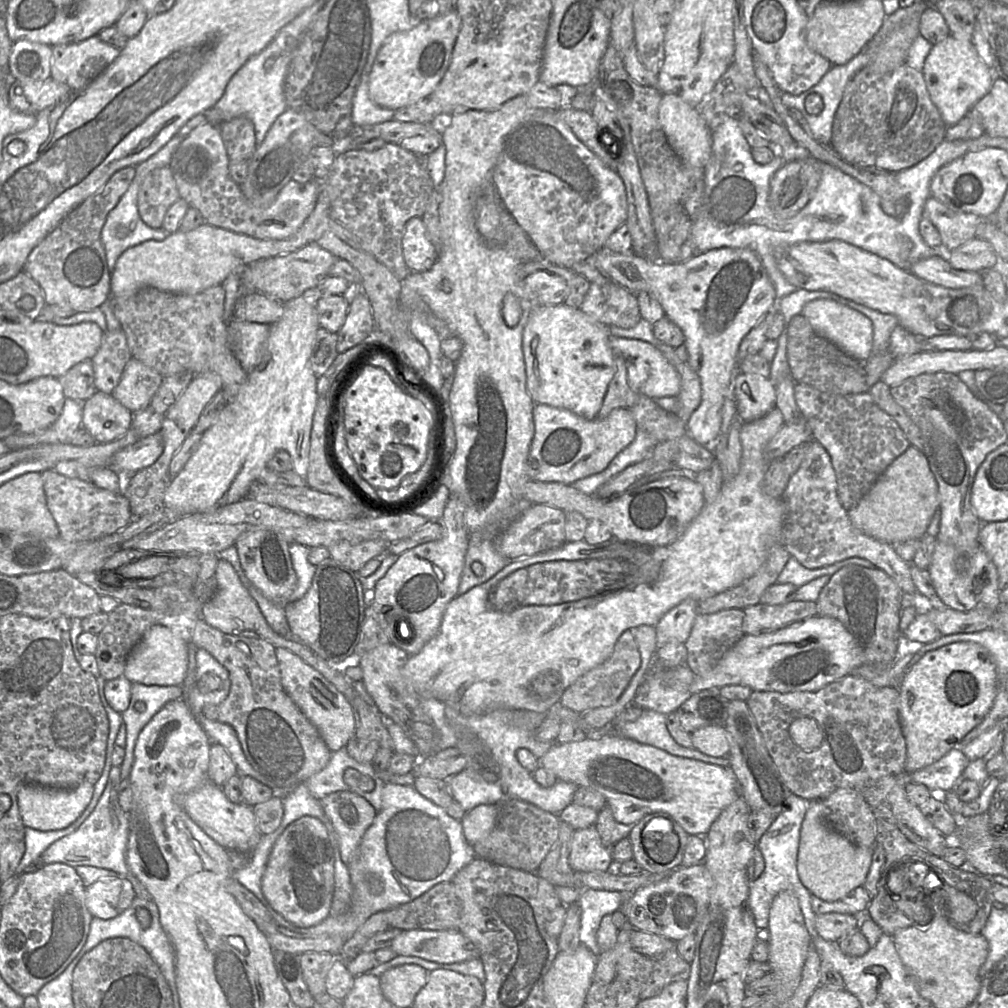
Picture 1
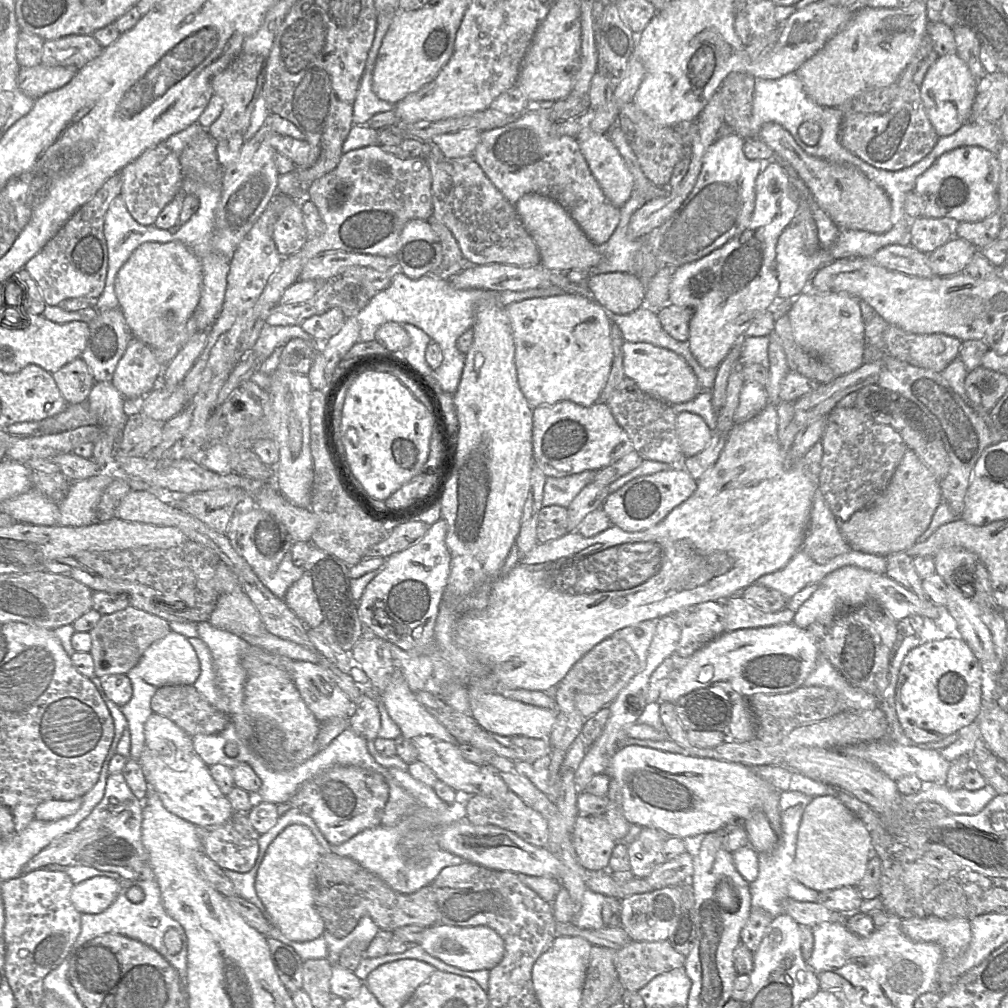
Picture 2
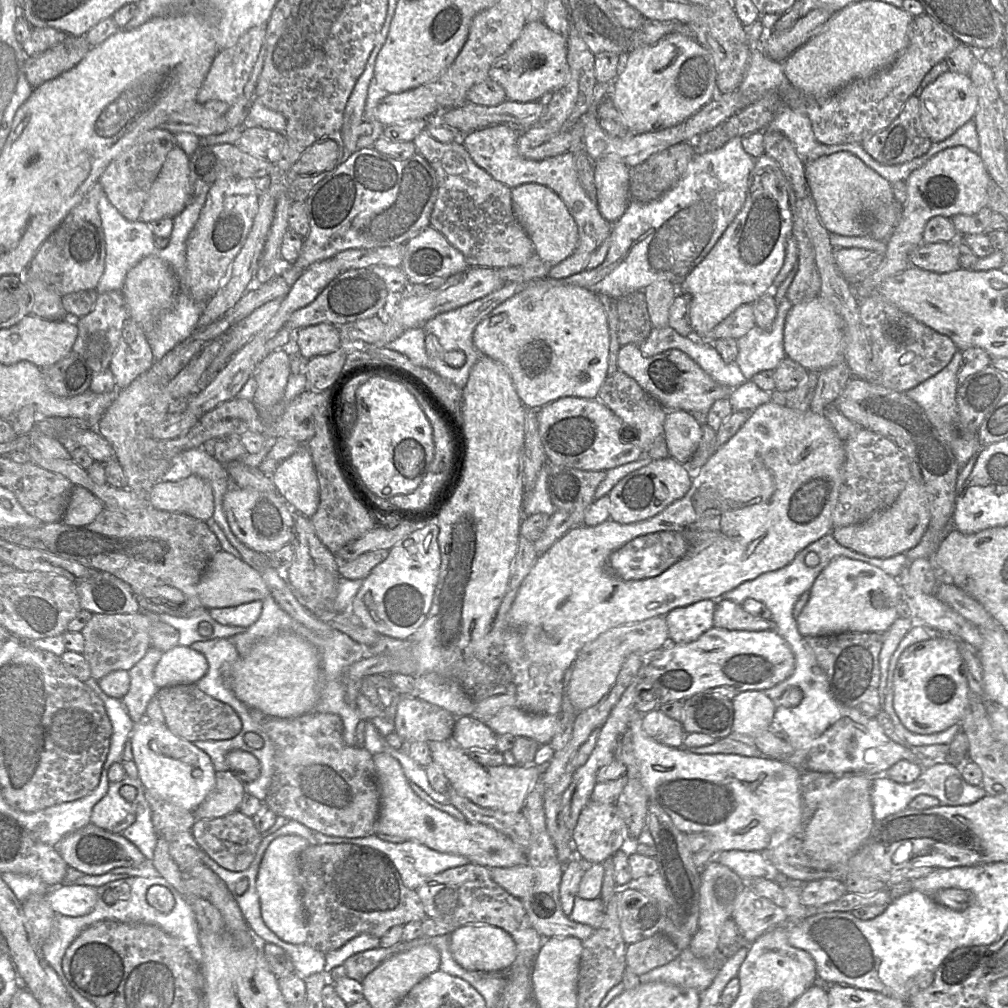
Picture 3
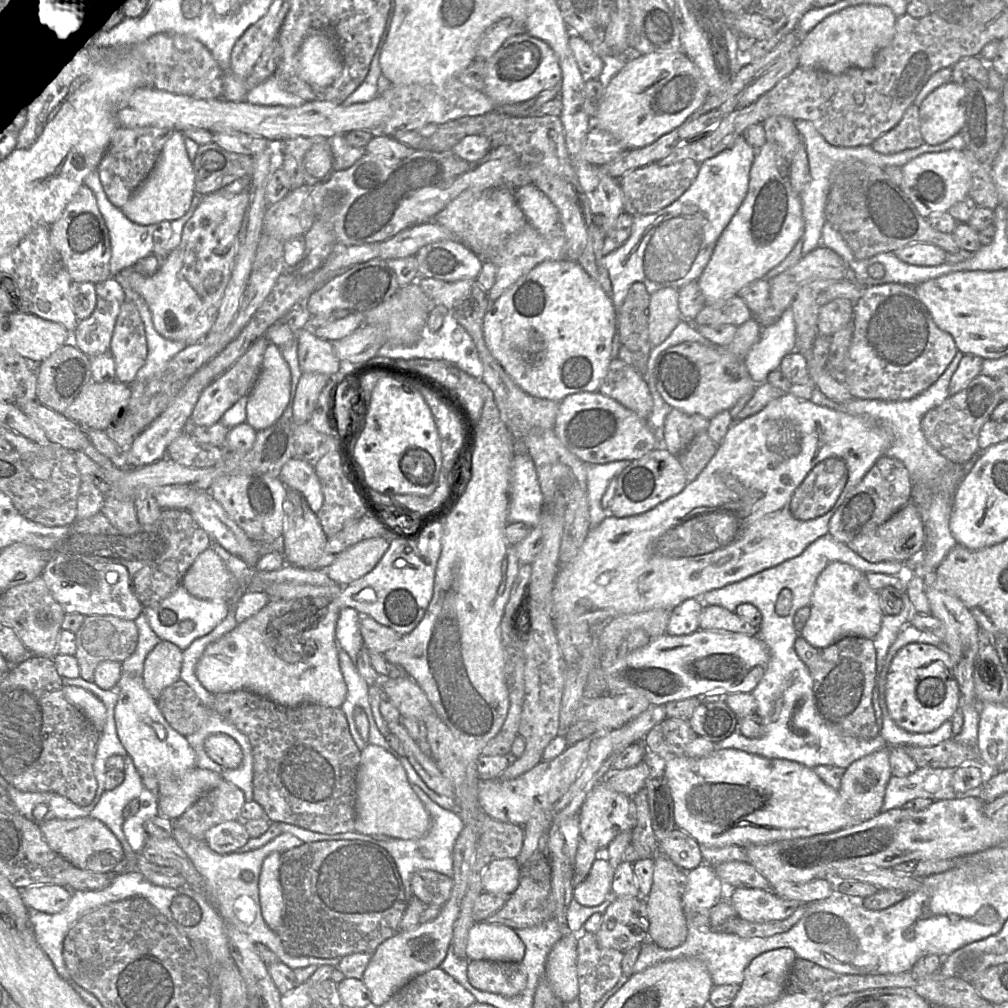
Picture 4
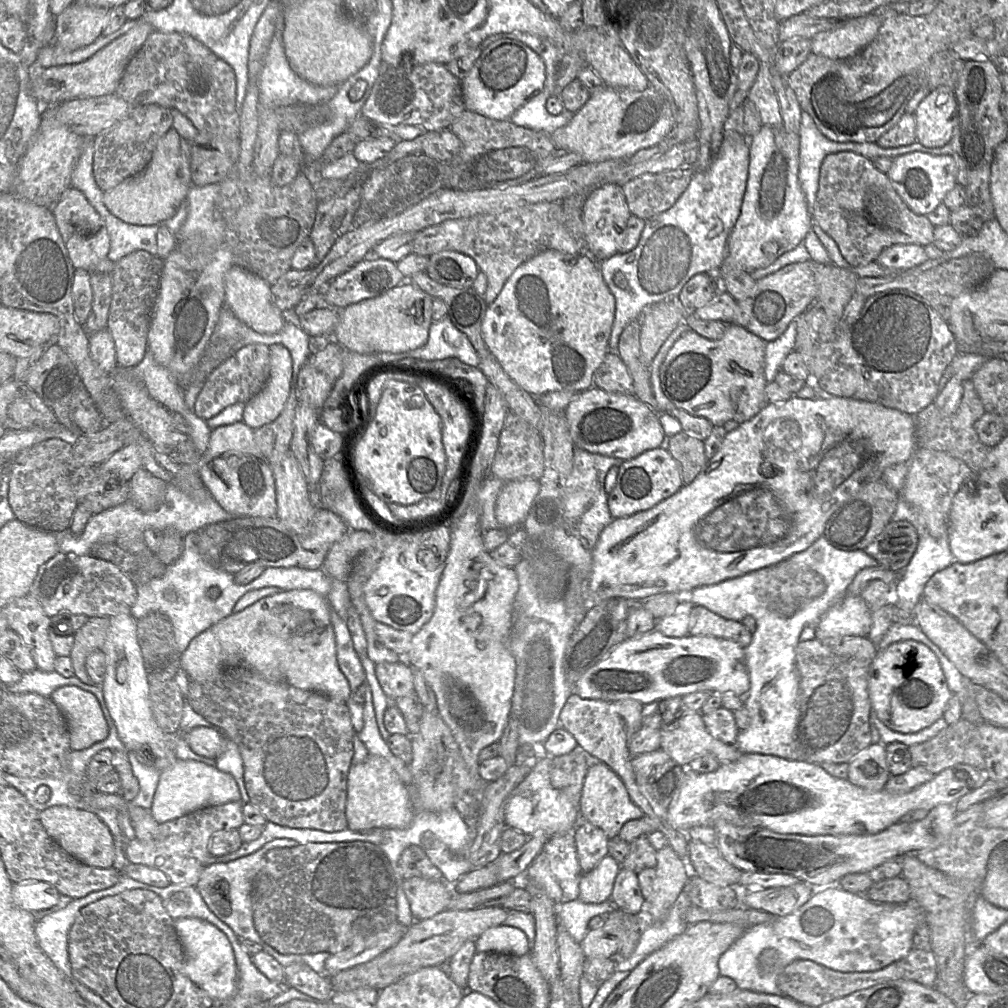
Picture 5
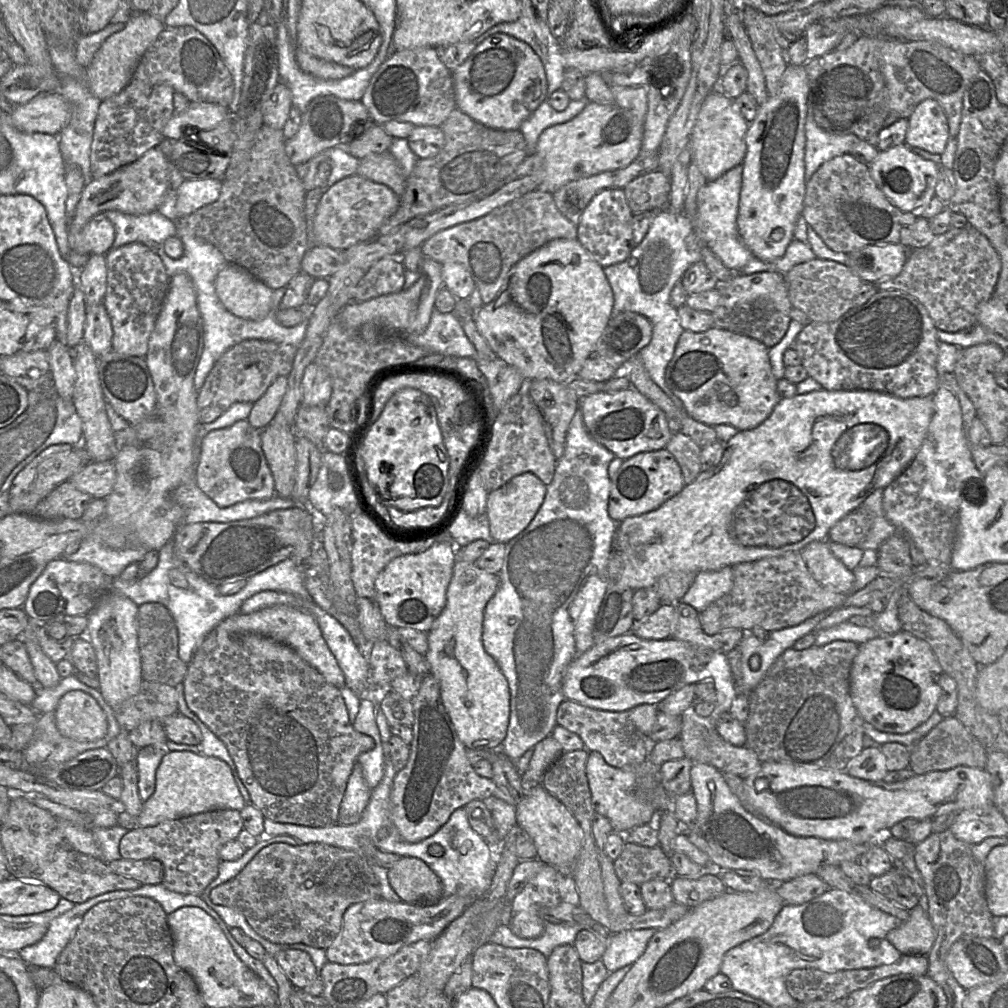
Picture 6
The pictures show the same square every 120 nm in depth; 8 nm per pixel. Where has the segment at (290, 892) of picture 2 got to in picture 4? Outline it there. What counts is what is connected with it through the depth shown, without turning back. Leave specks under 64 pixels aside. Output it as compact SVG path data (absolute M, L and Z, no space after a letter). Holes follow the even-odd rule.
M273 852L263 861L258 879L260 910L267 926L276 932L283 925L284 896L280 883L281 853Z

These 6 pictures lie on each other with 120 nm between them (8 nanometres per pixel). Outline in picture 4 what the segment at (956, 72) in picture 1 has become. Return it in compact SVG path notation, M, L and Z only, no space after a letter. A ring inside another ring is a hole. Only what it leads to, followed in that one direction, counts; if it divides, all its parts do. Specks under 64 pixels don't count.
M950 81L932 91L920 107L921 133L925 143L939 145L958 134L965 122L966 89Z

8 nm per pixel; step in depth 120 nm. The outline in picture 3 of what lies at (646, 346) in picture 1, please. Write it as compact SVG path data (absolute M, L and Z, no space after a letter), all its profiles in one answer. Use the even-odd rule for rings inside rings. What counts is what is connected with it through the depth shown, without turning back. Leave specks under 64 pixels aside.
M628 343L621 346L617 362L619 370L633 378L643 390L655 397L668 411L680 409L687 412L708 413L715 401L728 398L732 391L729 387L716 382L691 357L678 349L670 349L652 357L645 357L637 345Z

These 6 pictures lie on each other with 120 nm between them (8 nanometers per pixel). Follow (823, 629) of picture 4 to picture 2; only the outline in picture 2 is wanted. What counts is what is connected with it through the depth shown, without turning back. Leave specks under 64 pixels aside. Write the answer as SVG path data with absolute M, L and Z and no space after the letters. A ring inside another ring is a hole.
M844 566L829 573L818 583L816 591L796 611L792 623L807 629L816 622L831 621L841 612L856 608L869 600L879 602L897 622L913 615L936 619L947 614L945 606L938 606L928 598L918 597L885 574L874 573L856 566Z

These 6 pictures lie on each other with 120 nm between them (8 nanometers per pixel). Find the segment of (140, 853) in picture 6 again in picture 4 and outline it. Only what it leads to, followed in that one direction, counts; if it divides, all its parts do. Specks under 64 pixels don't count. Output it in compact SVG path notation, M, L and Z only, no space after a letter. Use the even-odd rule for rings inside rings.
M222 779L217 787L200 797L174 820L174 827L183 829L197 840L203 840L212 827L240 819L245 801L243 792L237 786Z

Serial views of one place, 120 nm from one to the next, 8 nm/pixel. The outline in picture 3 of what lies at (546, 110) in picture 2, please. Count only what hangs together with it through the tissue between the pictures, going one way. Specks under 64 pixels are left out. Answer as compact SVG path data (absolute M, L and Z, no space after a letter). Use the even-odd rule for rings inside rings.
M508 124L492 125L463 134L461 143L479 167L510 189L525 183L537 183L550 188L562 199L577 224L579 239L574 252L552 267L549 275L552 279L566 279L586 269L591 255L610 235L613 224L601 215L597 203L581 186L571 151L543 160L529 160L519 154L518 140L524 129Z

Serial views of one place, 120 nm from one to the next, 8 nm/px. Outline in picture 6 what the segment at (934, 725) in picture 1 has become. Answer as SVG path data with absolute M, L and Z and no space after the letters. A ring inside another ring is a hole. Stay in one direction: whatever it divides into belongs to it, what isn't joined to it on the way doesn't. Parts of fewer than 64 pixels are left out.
M905 631L880 635L860 644L850 670L850 695L866 723L882 732L905 734L924 723L934 711L940 696L938 679L944 673L933 650L925 641Z

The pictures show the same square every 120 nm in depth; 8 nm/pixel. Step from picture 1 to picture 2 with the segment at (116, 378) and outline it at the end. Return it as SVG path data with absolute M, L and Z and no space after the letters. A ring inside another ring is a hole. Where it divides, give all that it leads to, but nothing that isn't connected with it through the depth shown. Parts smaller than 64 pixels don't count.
M120 309L99 311L88 326L89 337L80 358L87 364L95 382L111 382L133 336Z

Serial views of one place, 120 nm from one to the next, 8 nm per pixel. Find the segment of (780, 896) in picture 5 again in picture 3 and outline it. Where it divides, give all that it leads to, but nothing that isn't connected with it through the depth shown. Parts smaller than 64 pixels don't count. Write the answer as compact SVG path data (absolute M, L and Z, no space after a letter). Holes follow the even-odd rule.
M749 885L739 894L732 918L749 944L788 921L785 908L759 896Z

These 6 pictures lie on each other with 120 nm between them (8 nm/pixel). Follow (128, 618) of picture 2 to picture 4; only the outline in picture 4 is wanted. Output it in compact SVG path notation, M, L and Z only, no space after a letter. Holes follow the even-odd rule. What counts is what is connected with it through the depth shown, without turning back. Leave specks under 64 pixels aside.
M112 615L86 616L76 636L76 652L80 677L92 682L97 665L103 661L122 664L135 651L138 643L138 629L133 620L124 620Z

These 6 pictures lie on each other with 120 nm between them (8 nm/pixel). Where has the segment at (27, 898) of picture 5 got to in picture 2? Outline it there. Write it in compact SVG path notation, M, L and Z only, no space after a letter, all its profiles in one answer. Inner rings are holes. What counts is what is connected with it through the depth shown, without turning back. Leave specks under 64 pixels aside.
M95 876L74 884L70 900L81 914L98 914L114 902L120 890L120 879Z

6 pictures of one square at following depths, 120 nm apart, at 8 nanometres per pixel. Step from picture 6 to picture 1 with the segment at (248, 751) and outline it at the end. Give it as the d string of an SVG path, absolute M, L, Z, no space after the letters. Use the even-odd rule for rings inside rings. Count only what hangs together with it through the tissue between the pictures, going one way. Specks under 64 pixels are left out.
M350 791L333 792L320 802L337 834L341 858L348 865L377 812L365 798Z

